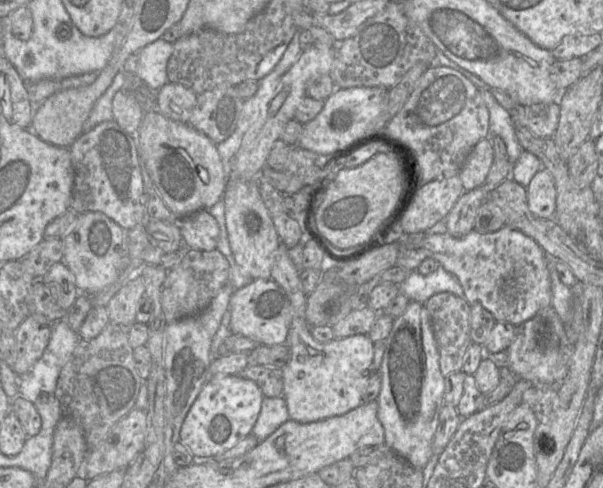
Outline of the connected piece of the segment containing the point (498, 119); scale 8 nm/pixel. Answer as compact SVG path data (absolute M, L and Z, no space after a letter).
M480 89L481 96L489 110L489 137L503 139L508 153L509 172L506 179L513 179L513 167L524 150L516 136L516 129L509 112L504 109L488 89Z

